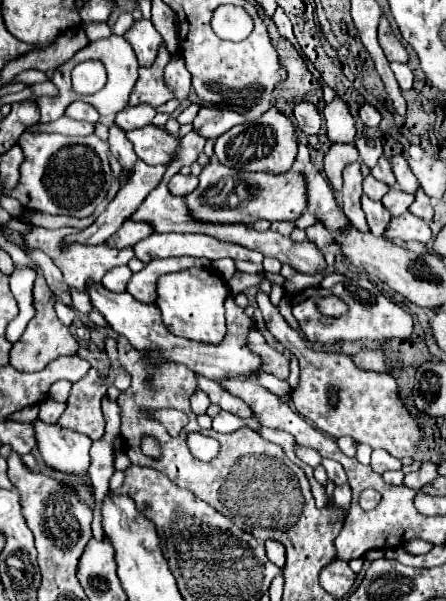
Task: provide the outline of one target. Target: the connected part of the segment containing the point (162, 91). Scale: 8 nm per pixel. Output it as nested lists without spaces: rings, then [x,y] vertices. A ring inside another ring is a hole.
[[[163,43],[159,47],[159,55],[151,67],[139,67],[139,79],[131,91],[129,105],[141,105],[147,103],[151,107],[159,107],[161,103],[175,97],[175,93],[167,87],[163,79],[163,69],[169,63],[171,53],[167,51],[167,45]]]

